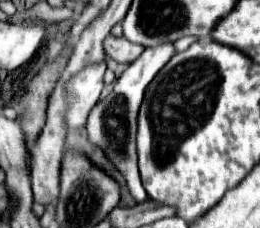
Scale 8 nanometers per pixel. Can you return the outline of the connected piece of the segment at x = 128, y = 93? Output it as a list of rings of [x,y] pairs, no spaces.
[[[164,43],[164,45],[152,47],[152,49],[144,49],[144,53],[134,63],[130,63],[130,67],[114,83],[112,93],[102,103],[98,103],[90,111],[90,117],[88,117],[90,141],[94,145],[98,145],[110,157],[110,161],[118,167],[118,171],[124,175],[126,185],[136,201],[148,199],[148,195],[144,193],[144,187],[140,183],[140,173],[136,169],[136,113],[140,109],[140,103],[142,103],[142,97],[144,97],[148,83],[172,59],[174,53],[176,53],[174,43]]]

